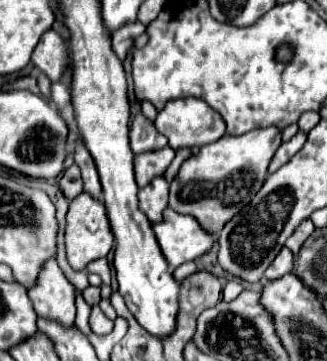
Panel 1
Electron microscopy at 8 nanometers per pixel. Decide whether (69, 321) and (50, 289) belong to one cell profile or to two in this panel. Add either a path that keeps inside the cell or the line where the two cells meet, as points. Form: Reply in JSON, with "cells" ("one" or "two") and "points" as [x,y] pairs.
{"cells":"one","points":[[55,305]]}

